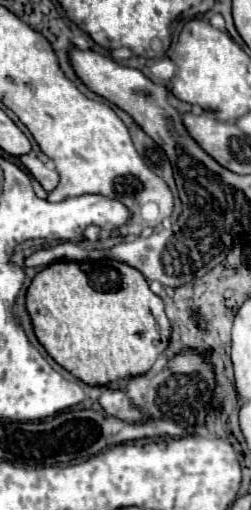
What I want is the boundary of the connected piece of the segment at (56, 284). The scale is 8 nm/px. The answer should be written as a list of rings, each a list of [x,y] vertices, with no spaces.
[[[110,258],[46,266],[28,286],[26,310],[46,352],[90,386],[146,374],[164,350],[164,336],[170,330],[164,304],[150,292],[144,276],[136,268]]]

